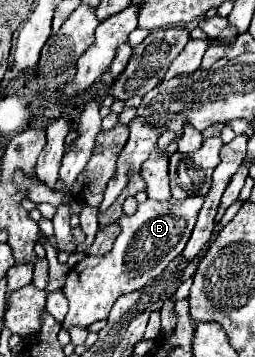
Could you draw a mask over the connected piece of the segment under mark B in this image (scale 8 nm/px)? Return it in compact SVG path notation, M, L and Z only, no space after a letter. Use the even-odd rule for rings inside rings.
M203 196L169 202L157 202L147 198L143 204L137 206L135 214L121 214L121 234L117 236L113 250L105 256L85 256L77 266L71 268L63 286L63 292L69 300L69 312L63 320L63 328L87 328L97 320L105 320L109 316L109 308L113 308L115 300L121 294L141 290L149 280L157 278L165 270L169 260L183 252L203 200Z

